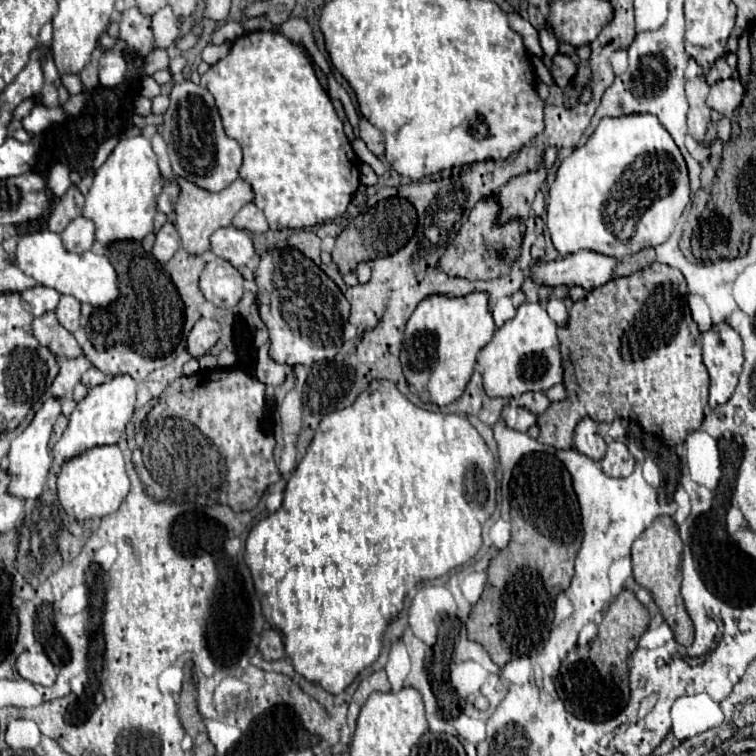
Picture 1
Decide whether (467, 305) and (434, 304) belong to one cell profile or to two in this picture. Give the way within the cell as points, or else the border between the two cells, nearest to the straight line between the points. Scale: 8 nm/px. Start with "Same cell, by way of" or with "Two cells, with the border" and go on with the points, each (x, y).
Same cell, by way of (452, 310)

